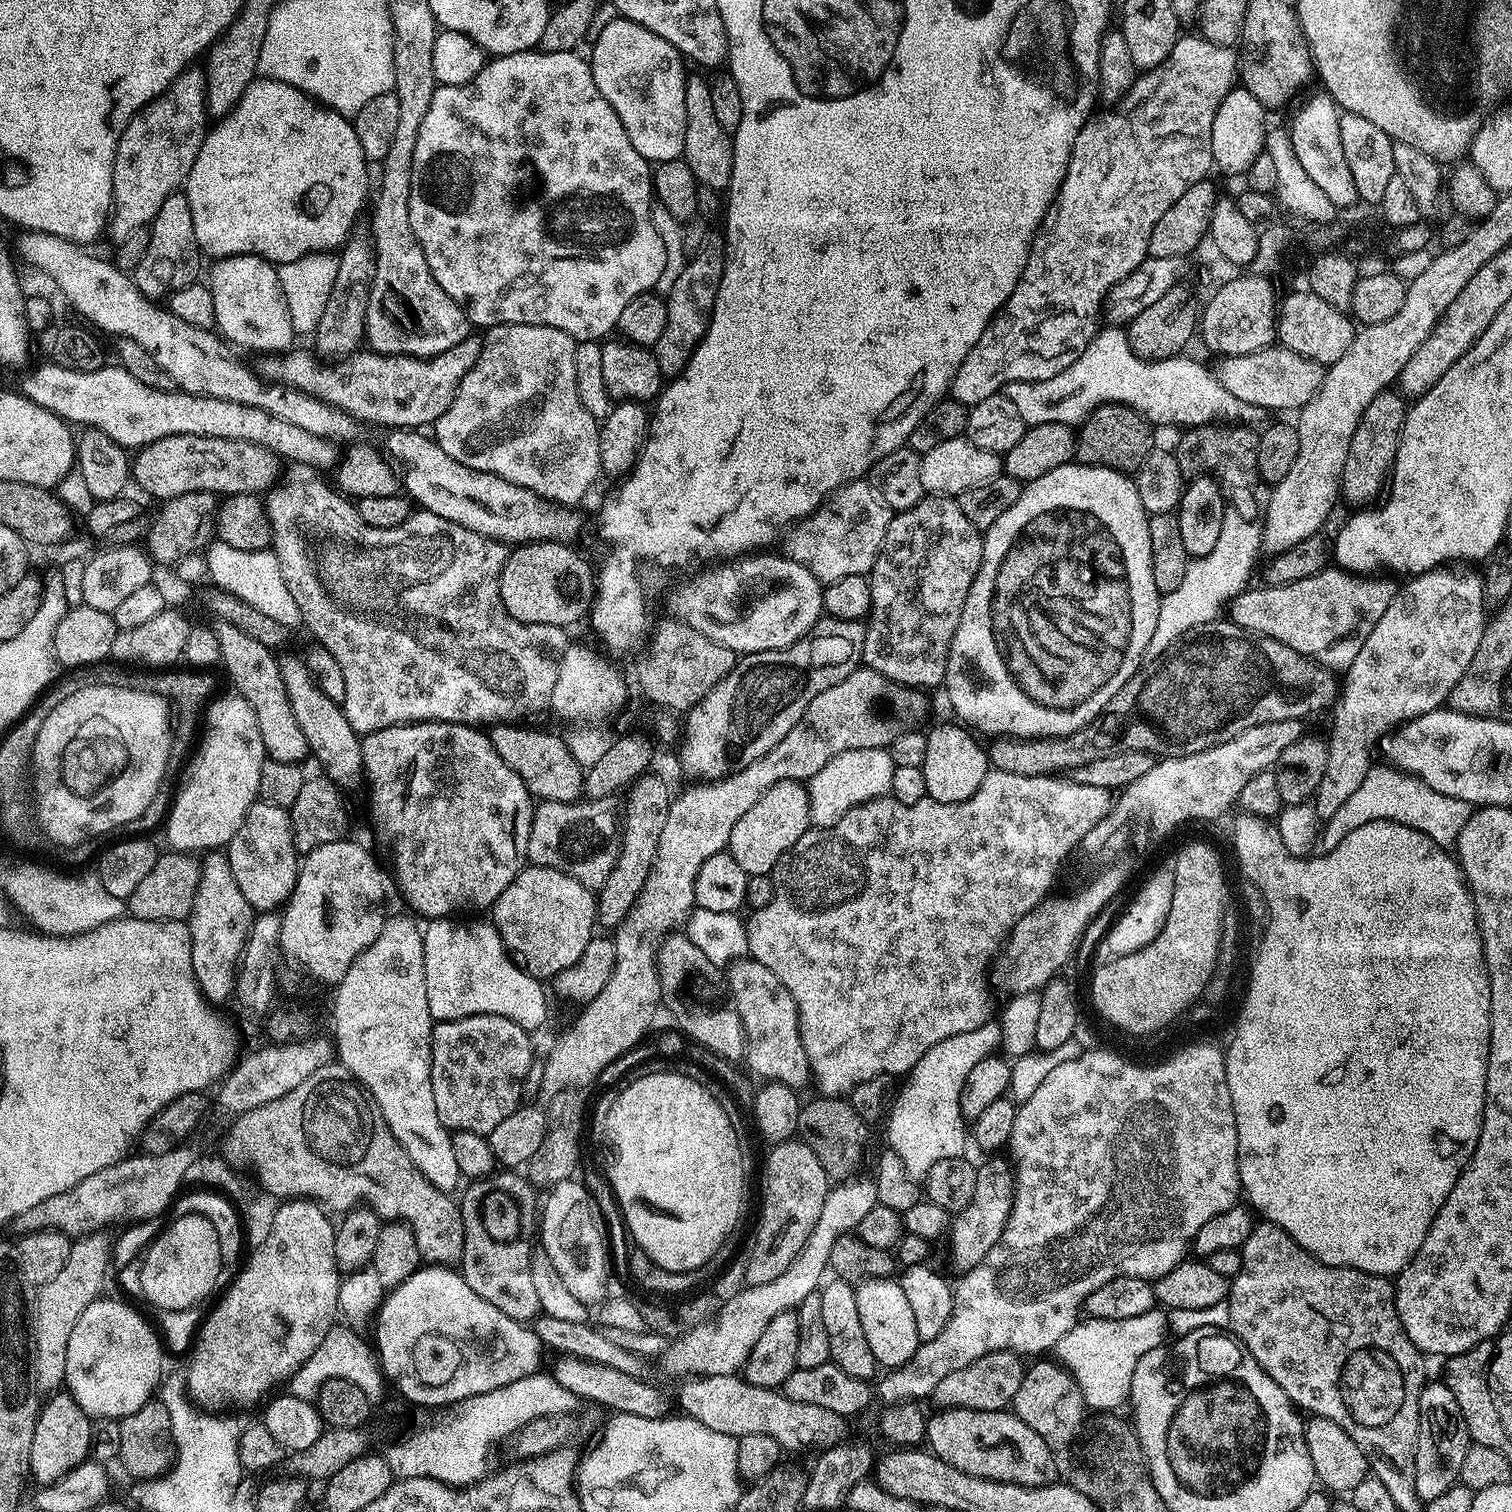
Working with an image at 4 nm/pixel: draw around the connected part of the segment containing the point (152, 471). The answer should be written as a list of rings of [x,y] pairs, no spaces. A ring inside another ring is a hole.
[[[167,436],[144,445],[135,453],[130,476],[146,495],[153,496],[156,502],[163,502],[191,492],[211,492],[221,497],[247,492],[264,494],[281,479],[280,467],[282,461],[275,452],[254,442],[205,436]]]

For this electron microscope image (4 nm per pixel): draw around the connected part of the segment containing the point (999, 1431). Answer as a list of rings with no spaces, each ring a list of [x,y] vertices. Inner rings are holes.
[[[946,1408],[935,1413],[937,1416],[927,1417],[928,1431],[926,1433],[927,1447],[942,1462],[952,1464],[958,1470],[966,1474],[974,1474],[978,1478],[997,1480],[1003,1484],[1017,1484],[1027,1488],[1041,1488],[1053,1483],[1056,1476],[1056,1460],[1053,1449],[1050,1449],[1016,1417],[1015,1412],[1005,1410],[1003,1412],[991,1412],[990,1410],[970,1410],[969,1408]]]

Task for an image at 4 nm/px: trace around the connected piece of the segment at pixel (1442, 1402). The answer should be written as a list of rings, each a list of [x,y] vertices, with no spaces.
[[[1442,1382],[1425,1383],[1420,1395],[1420,1425],[1418,1426],[1418,1446],[1414,1470],[1414,1486],[1418,1486],[1418,1498],[1427,1502],[1438,1498],[1457,1483],[1462,1470],[1462,1462],[1470,1447],[1466,1418],[1462,1418],[1462,1410],[1454,1394]]]

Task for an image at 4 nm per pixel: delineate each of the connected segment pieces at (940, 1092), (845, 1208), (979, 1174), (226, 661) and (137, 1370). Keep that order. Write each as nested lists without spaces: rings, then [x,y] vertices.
[[[989,1022],[978,1026],[978,1030],[966,1030],[966,1034],[954,1034],[954,1038],[946,1038],[942,1042],[938,1042],[938,1046],[930,1046],[930,1050],[926,1050],[926,1054],[922,1054],[919,1062],[913,1066],[912,1071],[907,1073],[904,1089],[895,1093],[892,1101],[891,1109],[886,1117],[886,1125],[888,1124],[888,1144],[887,1147],[894,1154],[898,1154],[898,1158],[902,1158],[902,1162],[906,1166],[906,1170],[913,1176],[916,1181],[923,1181],[924,1175],[930,1170],[930,1166],[934,1166],[934,1162],[942,1162],[942,1158],[954,1158],[955,1156],[964,1156],[964,1136],[966,1140],[966,1121],[960,1113],[960,1095],[962,1094],[962,1086],[966,1082],[966,1078],[970,1074],[970,1070],[974,1070],[974,1066],[978,1066],[978,1062],[982,1062],[982,1058],[993,1055],[1000,1048],[1000,1025],[996,1022]]]
[[[845,1179],[829,1187],[826,1202],[822,1202],[822,1214],[806,1238],[806,1246],[790,1262],[786,1274],[778,1274],[771,1282],[762,1282],[762,1286],[753,1284],[741,1287],[741,1292],[733,1294],[720,1305],[719,1312],[710,1320],[703,1320],[698,1326],[687,1329],[684,1335],[675,1337],[662,1353],[664,1368],[672,1376],[695,1378],[698,1376],[730,1376],[739,1373],[750,1358],[762,1330],[770,1326],[770,1318],[778,1314],[791,1312],[800,1307],[806,1294],[817,1291],[825,1279],[824,1272],[829,1271],[830,1250],[839,1236],[851,1233],[862,1222],[862,1218],[878,1203],[876,1186],[871,1179]]]
[[[996,1154],[983,1165],[982,1163],[976,1169],[974,1178],[974,1194],[970,1202],[961,1212],[955,1213],[952,1221],[952,1227],[946,1237],[948,1243],[948,1252],[952,1255],[952,1268],[956,1274],[963,1274],[974,1270],[986,1254],[1002,1238],[1002,1230],[1010,1218],[1012,1209],[1012,1195],[1016,1192],[1016,1178],[1014,1168],[1007,1159],[1003,1160],[1003,1155]]]
[[[223,622],[215,625],[220,643],[222,668],[228,671],[235,691],[246,702],[252,704],[254,718],[258,718],[258,730],[262,730],[262,742],[267,759],[290,764],[300,764],[309,759],[310,753],[306,734],[298,726],[298,718],[294,718],[294,710],[290,710],[290,698],[286,698],[286,686],[282,686],[282,674],[278,656],[273,649],[262,646],[250,638],[250,634],[242,634],[238,626],[230,626]]]
[[[95,1300],[86,1310],[82,1310],[82,1318],[78,1318],[78,1326],[74,1326],[74,1334],[70,1334],[66,1346],[66,1370],[62,1380],[68,1383],[67,1395],[82,1406],[89,1418],[110,1418],[120,1420],[134,1414],[146,1401],[153,1399],[158,1388],[156,1380],[156,1359],[162,1353],[162,1340],[157,1329],[148,1325],[134,1309],[120,1300]]]

